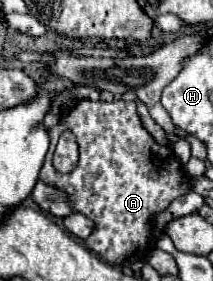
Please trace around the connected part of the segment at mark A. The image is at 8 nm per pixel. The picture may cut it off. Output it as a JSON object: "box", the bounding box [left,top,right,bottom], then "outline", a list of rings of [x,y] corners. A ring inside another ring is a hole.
{"box":[39,99,193,265],"outline":[[[81,99],[63,115],[49,137],[51,147],[39,179],[67,193],[71,207],[95,223],[93,233],[85,239],[87,249],[111,265],[121,265],[129,257],[147,257],[155,245],[155,215],[165,211],[173,199],[189,193],[193,185],[181,161],[177,167],[173,149],[159,145],[145,131],[135,101],[103,103]],[[65,129],[72,131],[79,143],[79,165],[67,175],[57,173],[51,165],[57,139]]]}

